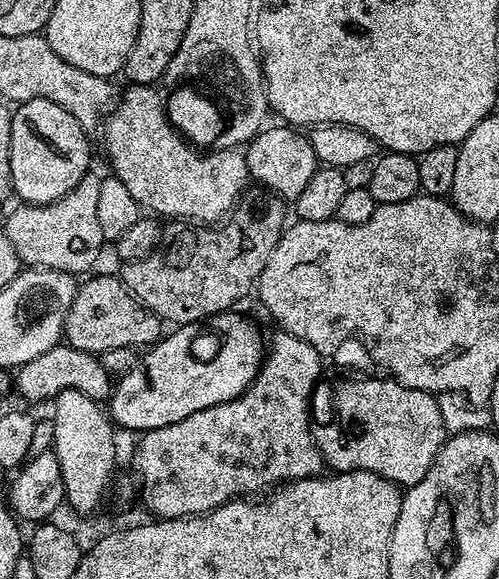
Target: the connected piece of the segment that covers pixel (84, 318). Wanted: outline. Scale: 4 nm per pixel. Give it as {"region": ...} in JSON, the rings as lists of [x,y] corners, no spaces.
{"region":[[[100,274],[91,278],[84,280],[89,282],[79,283],[74,304],[66,316],[63,341],[67,345],[99,356],[110,352],[110,348],[148,348],[160,341],[162,320],[157,314],[151,314],[119,277]]]}

